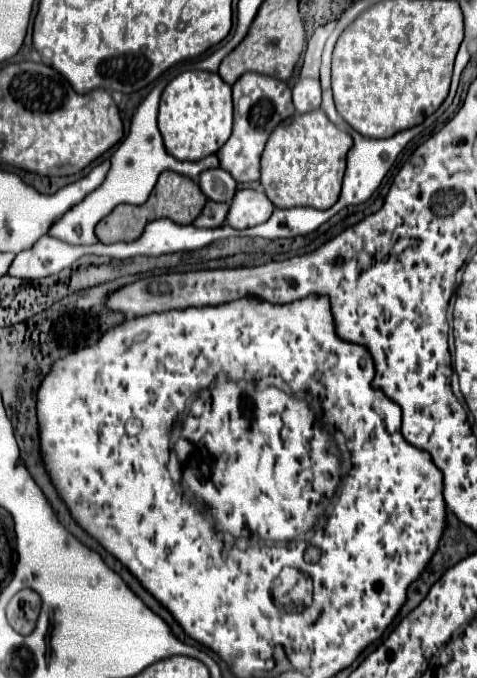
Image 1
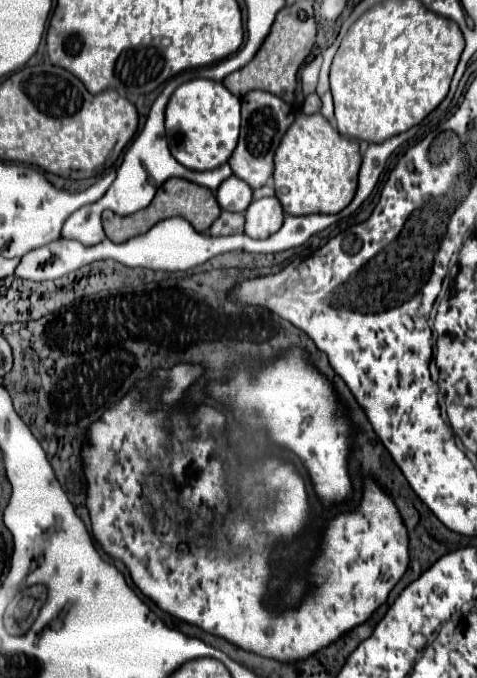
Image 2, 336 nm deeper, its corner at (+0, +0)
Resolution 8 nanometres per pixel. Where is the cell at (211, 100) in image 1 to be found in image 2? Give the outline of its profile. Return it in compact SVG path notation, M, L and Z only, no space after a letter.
M193 79L175 89L165 111L165 129L171 153L187 169L215 169L231 157L239 139L241 103L223 83L211 79Z

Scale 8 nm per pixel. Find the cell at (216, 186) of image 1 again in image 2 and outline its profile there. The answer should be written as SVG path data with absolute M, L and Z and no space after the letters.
M231 175L229 179L225 179L219 185L219 189L217 189L217 201L219 201L221 209L241 213L241 211L245 211L251 205L253 191L251 191L251 187L243 179Z

